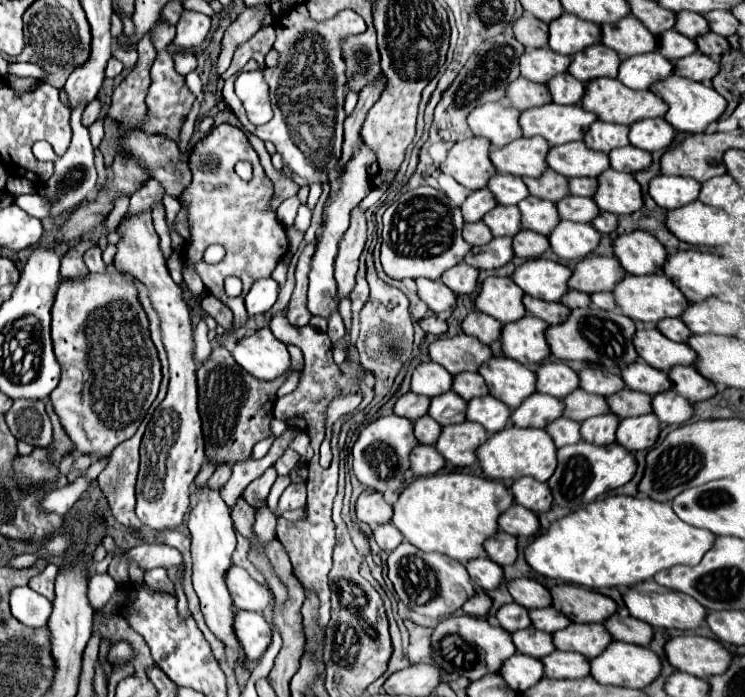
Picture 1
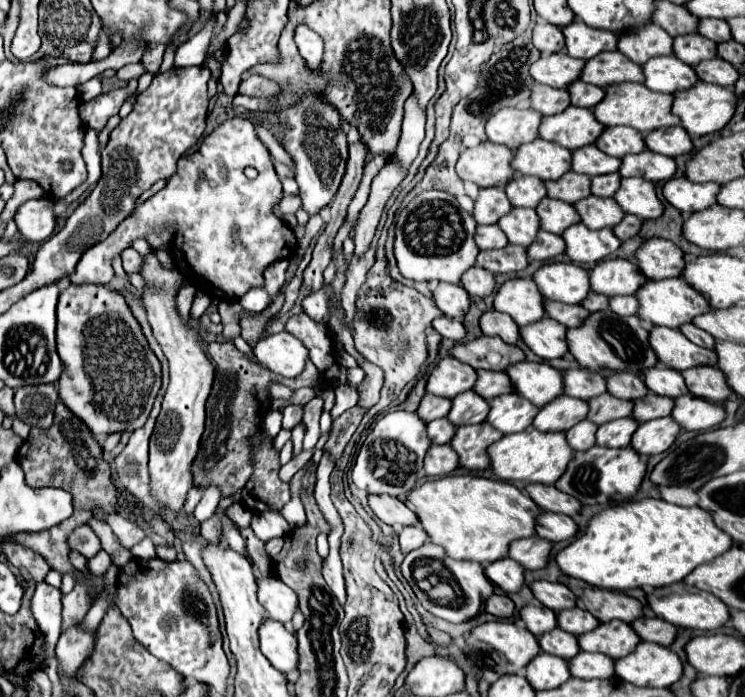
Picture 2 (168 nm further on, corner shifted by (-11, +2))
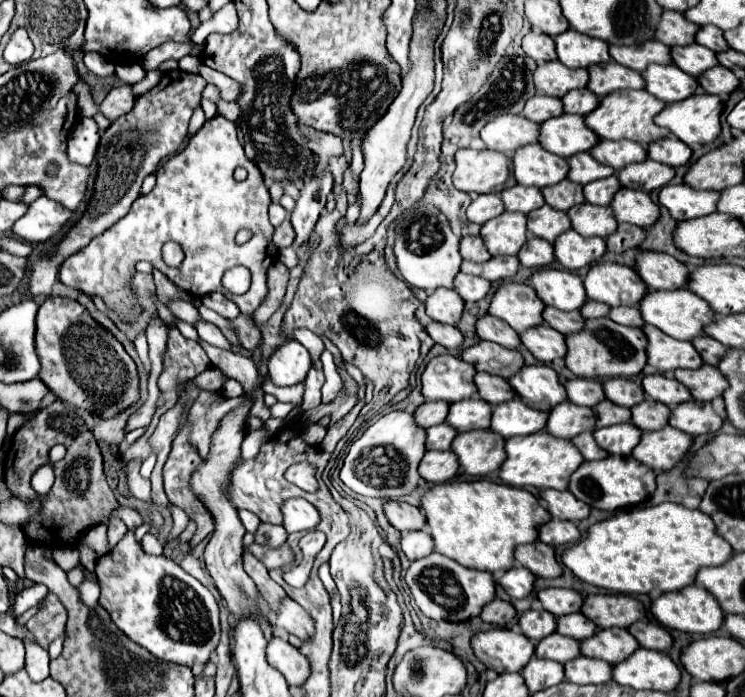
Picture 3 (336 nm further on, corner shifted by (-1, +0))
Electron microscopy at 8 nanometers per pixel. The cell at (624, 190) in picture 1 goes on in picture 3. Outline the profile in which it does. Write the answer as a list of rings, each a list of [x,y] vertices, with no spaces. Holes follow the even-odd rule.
[[[621,188],[611,204],[615,218],[619,222],[635,224],[641,228],[649,228],[659,218],[659,206],[649,198],[647,192]]]

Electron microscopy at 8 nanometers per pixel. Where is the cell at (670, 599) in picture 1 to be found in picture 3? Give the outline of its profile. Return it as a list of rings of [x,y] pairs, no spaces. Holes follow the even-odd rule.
[[[691,584],[689,588],[683,588],[681,592],[661,594],[657,600],[653,600],[651,612],[665,628],[681,630],[687,634],[711,634],[723,624],[723,610],[717,604],[715,596],[697,584]]]

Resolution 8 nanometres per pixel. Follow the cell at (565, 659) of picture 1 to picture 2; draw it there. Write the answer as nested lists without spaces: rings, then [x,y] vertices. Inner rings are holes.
[[[579,652],[569,660],[569,672],[575,678],[593,680],[593,678],[611,678],[613,676],[613,660],[607,654],[599,652]]]

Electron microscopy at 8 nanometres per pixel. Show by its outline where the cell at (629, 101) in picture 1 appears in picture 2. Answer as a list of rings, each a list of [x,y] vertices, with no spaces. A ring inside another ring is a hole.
[[[619,82],[611,84],[605,90],[605,98],[593,108],[595,118],[603,126],[631,126],[639,132],[651,132],[655,128],[667,128],[679,124],[679,118],[671,112],[673,96],[663,92],[653,92],[643,84],[631,84],[631,82]]]

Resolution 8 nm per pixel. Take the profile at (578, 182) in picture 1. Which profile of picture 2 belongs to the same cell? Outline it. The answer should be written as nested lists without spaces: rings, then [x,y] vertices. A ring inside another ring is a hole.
[[[617,172],[615,174],[605,174],[605,176],[593,176],[591,178],[591,194],[601,196],[601,198],[609,198],[617,192],[619,180],[621,180],[621,176]]]

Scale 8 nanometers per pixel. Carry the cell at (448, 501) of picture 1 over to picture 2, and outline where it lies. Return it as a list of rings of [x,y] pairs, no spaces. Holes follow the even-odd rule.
[[[443,476],[427,480],[409,492],[405,504],[417,514],[429,540],[443,546],[447,556],[479,564],[507,556],[511,540],[533,536],[535,518],[541,514],[539,506],[513,484],[481,476]]]

